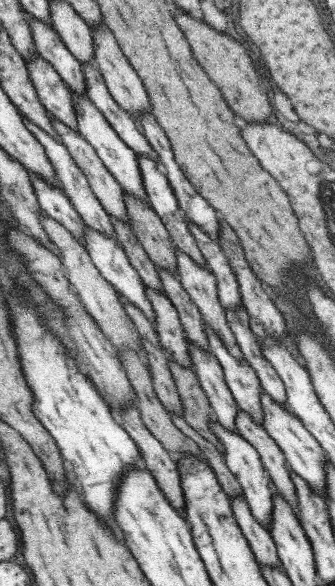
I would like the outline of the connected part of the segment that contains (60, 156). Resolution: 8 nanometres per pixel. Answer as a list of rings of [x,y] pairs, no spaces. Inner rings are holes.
[[[22,116],[25,128],[28,128],[33,136],[44,146],[45,154],[49,157],[51,164],[53,165],[56,179],[60,188],[65,195],[68,196],[70,203],[73,208],[80,214],[80,217],[84,220],[87,227],[94,228],[108,237],[113,237],[116,240],[116,232],[114,231],[110,216],[106,210],[102,207],[102,204],[94,196],[91,190],[90,184],[88,183],[87,177],[83,174],[83,171],[75,164],[69,151],[63,143],[60,143],[55,138],[49,136],[40,126],[29,122],[25,116]]]

